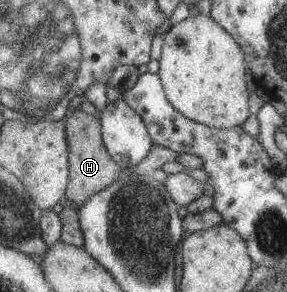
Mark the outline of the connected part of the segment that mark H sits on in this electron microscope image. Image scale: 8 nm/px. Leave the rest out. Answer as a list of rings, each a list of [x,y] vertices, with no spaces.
[[[76,108],[66,110],[63,119],[66,144],[68,148],[68,183],[65,189],[65,197],[74,204],[74,209],[80,208],[88,196],[94,192],[110,186],[116,178],[119,178],[120,166],[117,166],[104,149],[101,140],[101,128],[99,118],[90,116]]]

